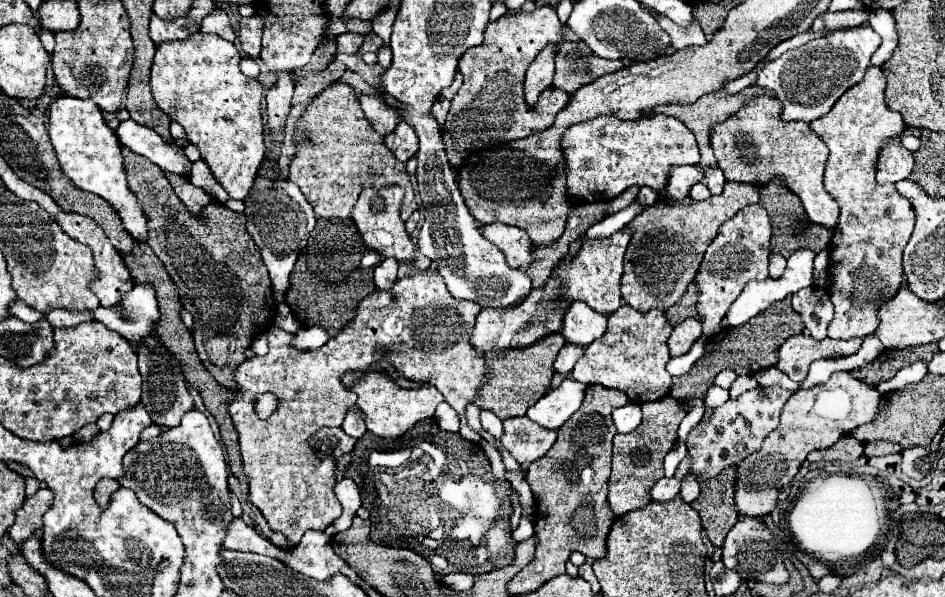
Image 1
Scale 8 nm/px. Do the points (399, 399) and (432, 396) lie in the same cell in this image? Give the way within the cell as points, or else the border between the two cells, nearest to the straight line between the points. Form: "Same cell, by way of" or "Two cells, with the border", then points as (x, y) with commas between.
Same cell, by way of (416, 407)

